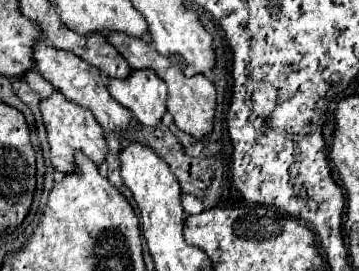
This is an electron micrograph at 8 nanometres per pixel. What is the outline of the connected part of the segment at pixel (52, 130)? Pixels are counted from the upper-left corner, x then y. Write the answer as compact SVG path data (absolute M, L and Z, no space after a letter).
M53 91L53 95L45 101L41 101L41 113L43 113L43 123L47 127L47 137L51 145L51 161L57 171L71 175L77 173L79 167L75 165L75 153L81 151L85 153L95 165L101 165L107 157L107 143L105 143L105 133L101 125L91 117L87 109L81 105L77 107L71 101L65 101L65 97L59 91Z

